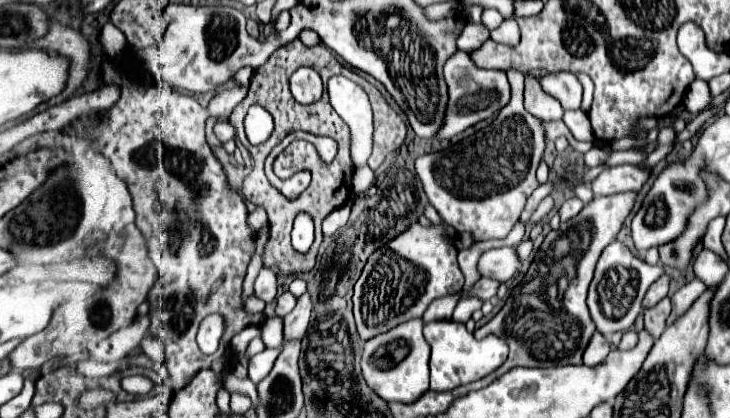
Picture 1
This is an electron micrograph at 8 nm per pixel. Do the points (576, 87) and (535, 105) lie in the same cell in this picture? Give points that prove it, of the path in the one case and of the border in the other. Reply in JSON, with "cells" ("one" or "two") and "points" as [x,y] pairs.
{"cells":"two","points":[[538,75],[537,83],[540,83],[541,91],[544,91],[545,95],[550,95],[553,99],[558,100],[562,108],[565,108],[565,111]]}

